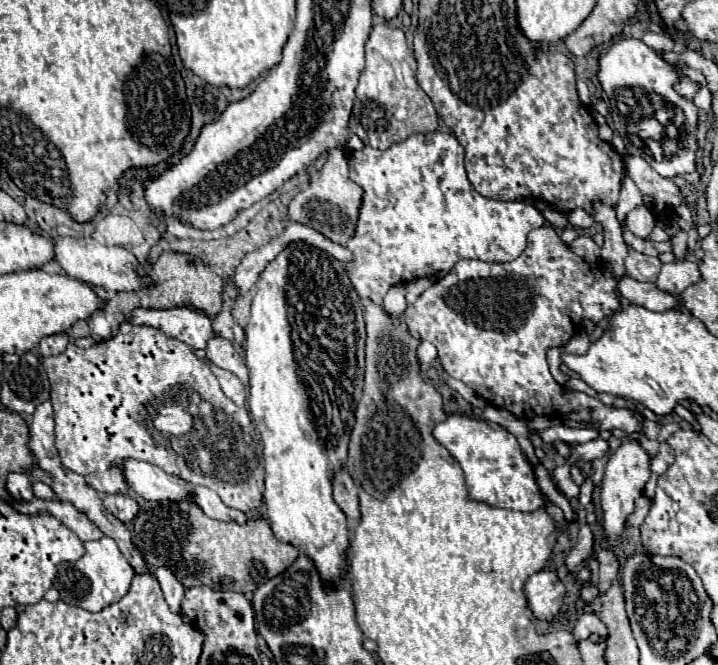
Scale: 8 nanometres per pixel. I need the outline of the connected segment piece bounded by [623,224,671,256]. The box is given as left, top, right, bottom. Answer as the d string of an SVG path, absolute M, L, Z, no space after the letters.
M623 224L623 238L625 238L625 244L627 246L633 246L637 252L641 254L647 254L647 256L659 256L663 252L671 252L671 240L667 242L651 242L651 240L639 240L637 236L633 236L625 224Z

